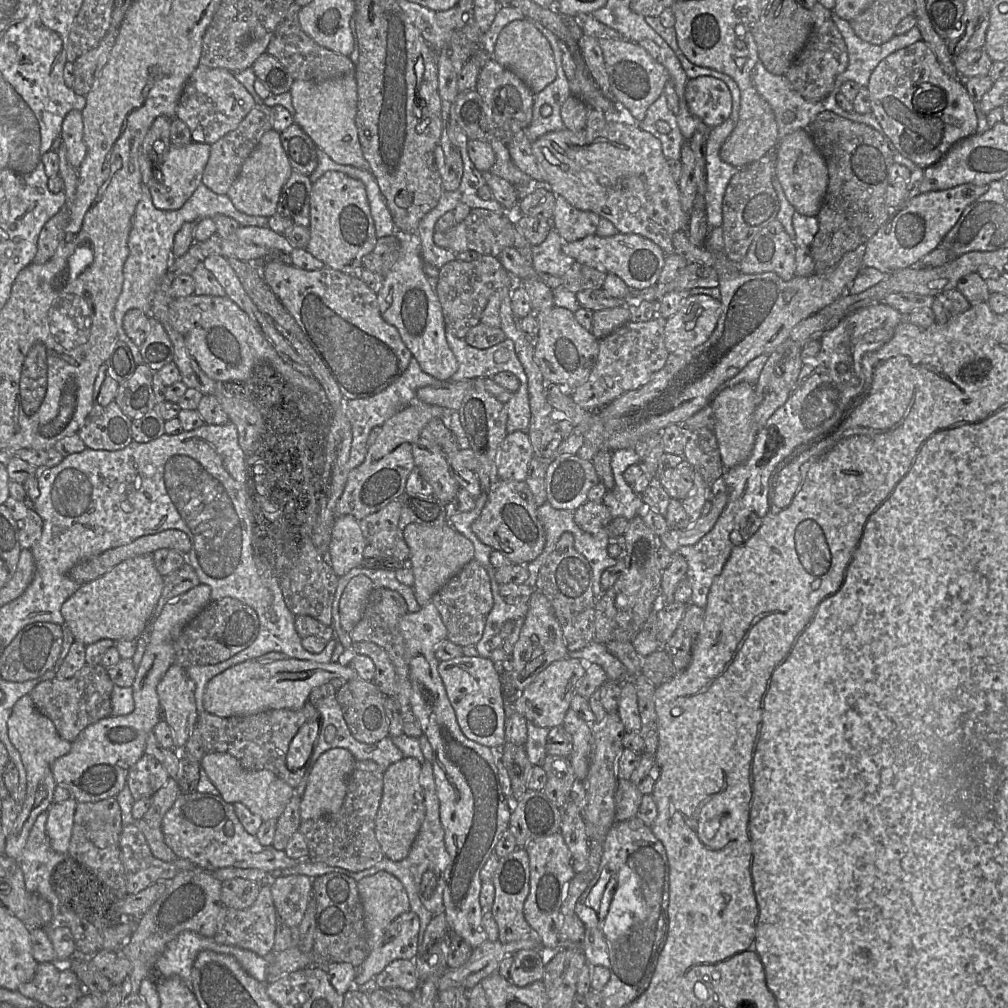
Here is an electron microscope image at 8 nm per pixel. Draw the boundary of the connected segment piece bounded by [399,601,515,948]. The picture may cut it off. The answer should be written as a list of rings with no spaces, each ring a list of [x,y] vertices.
[[[430,601],[418,612],[407,612],[401,618],[399,627],[404,639],[412,687],[410,709],[432,748],[440,822],[444,829],[446,850],[450,855],[450,863],[444,871],[444,914],[452,934],[476,948],[489,941],[482,925],[480,872],[494,853],[502,834],[509,829],[515,800],[503,794],[496,752],[466,738],[458,725],[438,672],[440,661],[435,657],[436,646],[447,639],[447,628],[437,607]]]

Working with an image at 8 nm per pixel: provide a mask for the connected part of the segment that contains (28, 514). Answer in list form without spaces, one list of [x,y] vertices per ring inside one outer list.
[[[12,496],[6,500],[5,505],[18,523],[21,548],[31,549],[34,543],[39,540],[42,535],[42,518],[34,508],[28,508]]]

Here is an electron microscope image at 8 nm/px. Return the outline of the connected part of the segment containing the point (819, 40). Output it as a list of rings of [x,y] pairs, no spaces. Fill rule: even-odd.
[[[817,2],[811,8],[811,13],[813,18],[811,33],[785,76],[803,99],[820,102],[832,92],[836,78],[846,70],[848,52],[845,41],[832,19],[832,10]]]

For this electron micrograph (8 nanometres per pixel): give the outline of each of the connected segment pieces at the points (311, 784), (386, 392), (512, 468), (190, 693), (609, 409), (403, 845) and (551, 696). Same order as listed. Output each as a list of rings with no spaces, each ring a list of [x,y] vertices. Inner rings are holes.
[[[334,748],[324,752],[311,768],[308,783],[300,801],[300,817],[302,821],[318,819],[333,815],[341,808],[356,759],[344,748]]]
[[[412,357],[403,374],[382,391],[365,398],[346,399],[345,415],[351,424],[352,431],[348,470],[356,468],[364,461],[368,450],[367,439],[372,428],[382,426],[389,418],[416,400],[416,392],[419,388],[441,382],[445,381],[439,381],[422,371],[416,359]]]
[[[508,433],[497,451],[498,476],[502,480],[525,481],[533,448],[528,433]]]
[[[172,664],[159,684],[157,694],[161,706],[162,720],[165,720],[173,732],[175,750],[182,750],[197,724],[199,714],[195,702],[195,683],[187,675],[184,668]]]
[[[865,245],[847,252],[840,262],[832,269],[823,273],[814,273],[810,276],[797,276],[786,281],[774,272],[759,274],[739,273],[736,277],[719,277],[722,314],[717,326],[710,337],[703,344],[694,349],[669,353],[665,365],[656,372],[649,382],[638,389],[628,391],[609,404],[596,411],[587,411],[577,405],[570,396],[570,391],[553,384],[546,383],[546,397],[554,410],[562,411],[573,423],[574,427],[587,427],[583,445],[576,455],[581,459],[592,461],[600,450],[615,451],[633,448],[643,437],[652,433],[661,433],[671,424],[677,424],[708,404],[711,404],[716,389],[736,376],[750,361],[766,354],[770,355],[779,345],[790,338],[793,328],[805,318],[820,312],[829,304],[836,301],[848,291],[851,282],[862,268],[862,258]]]
[[[403,757],[384,772],[383,795],[375,819],[375,836],[383,855],[392,861],[407,858],[425,817],[424,794],[419,782],[420,774],[420,762],[411,757]]]
[[[566,657],[552,662],[536,676],[531,684],[518,693],[514,701],[514,711],[542,728],[551,729],[562,725],[570,709],[572,697],[576,694],[577,685],[585,671],[586,665],[577,658]]]

